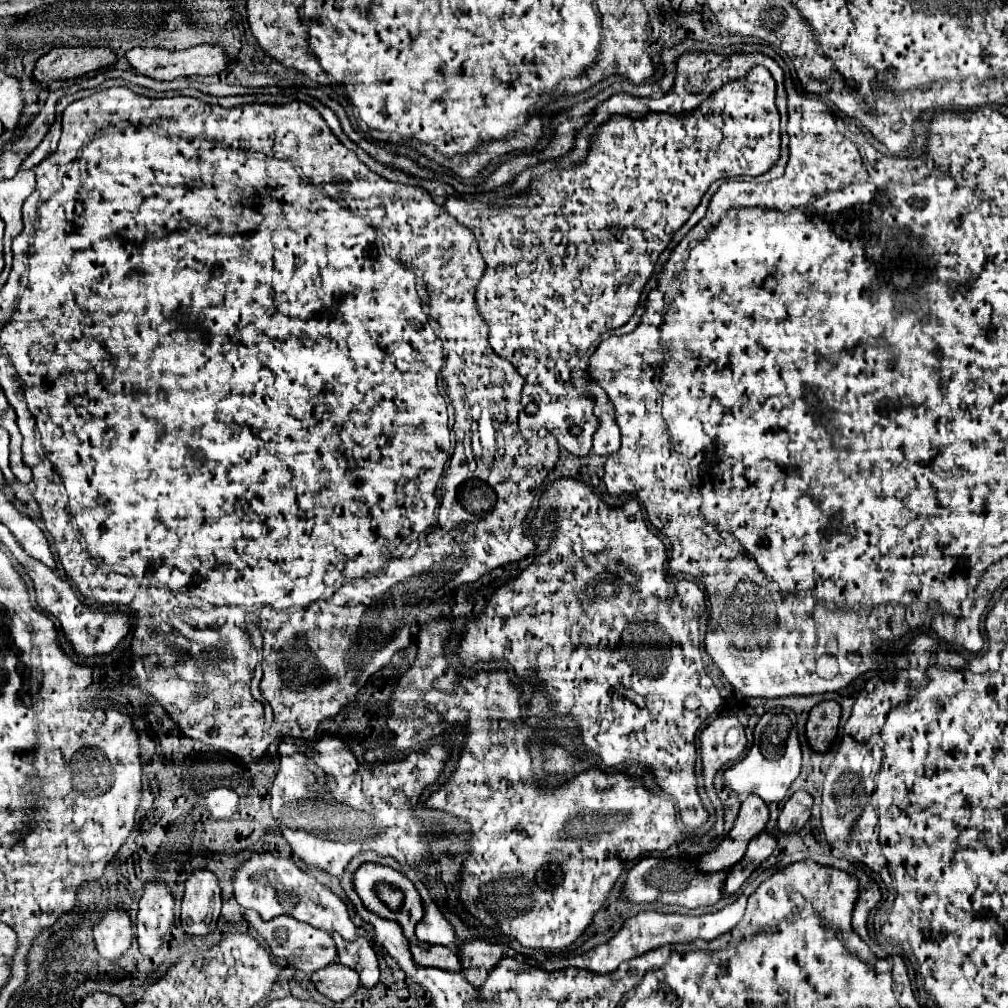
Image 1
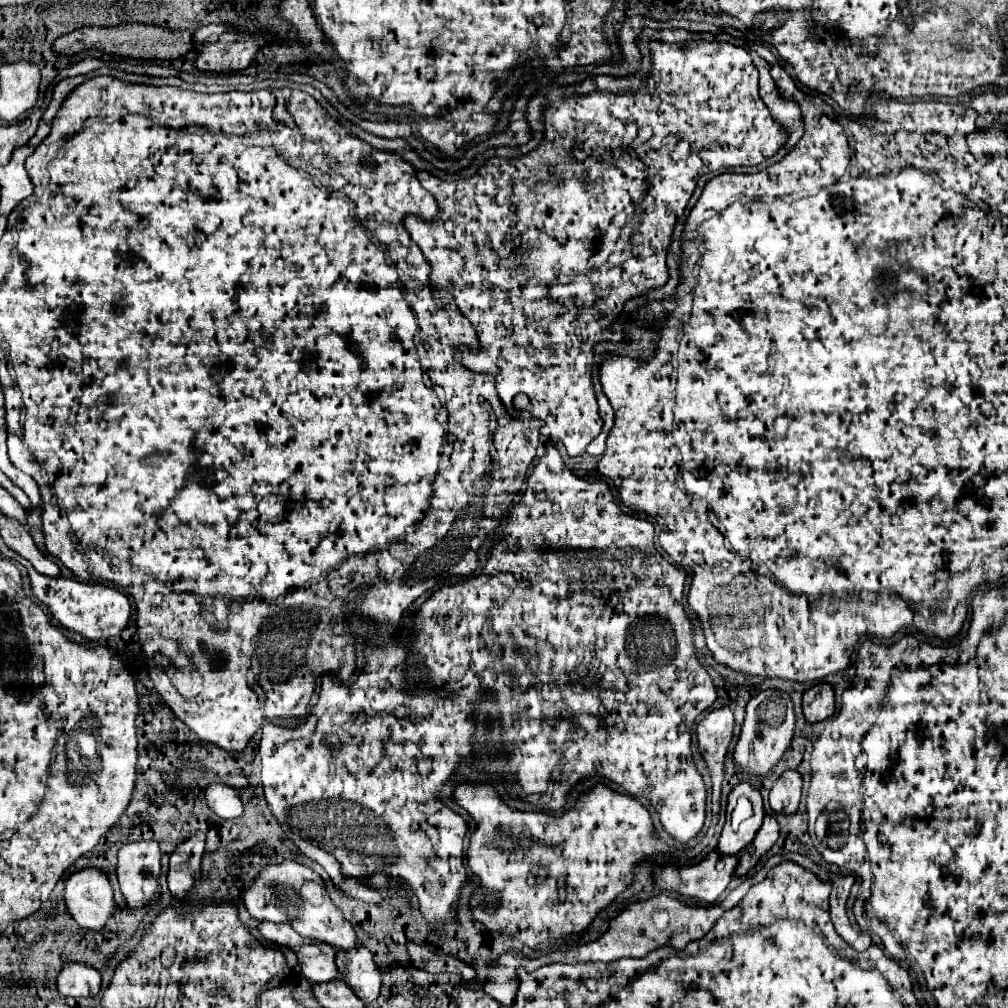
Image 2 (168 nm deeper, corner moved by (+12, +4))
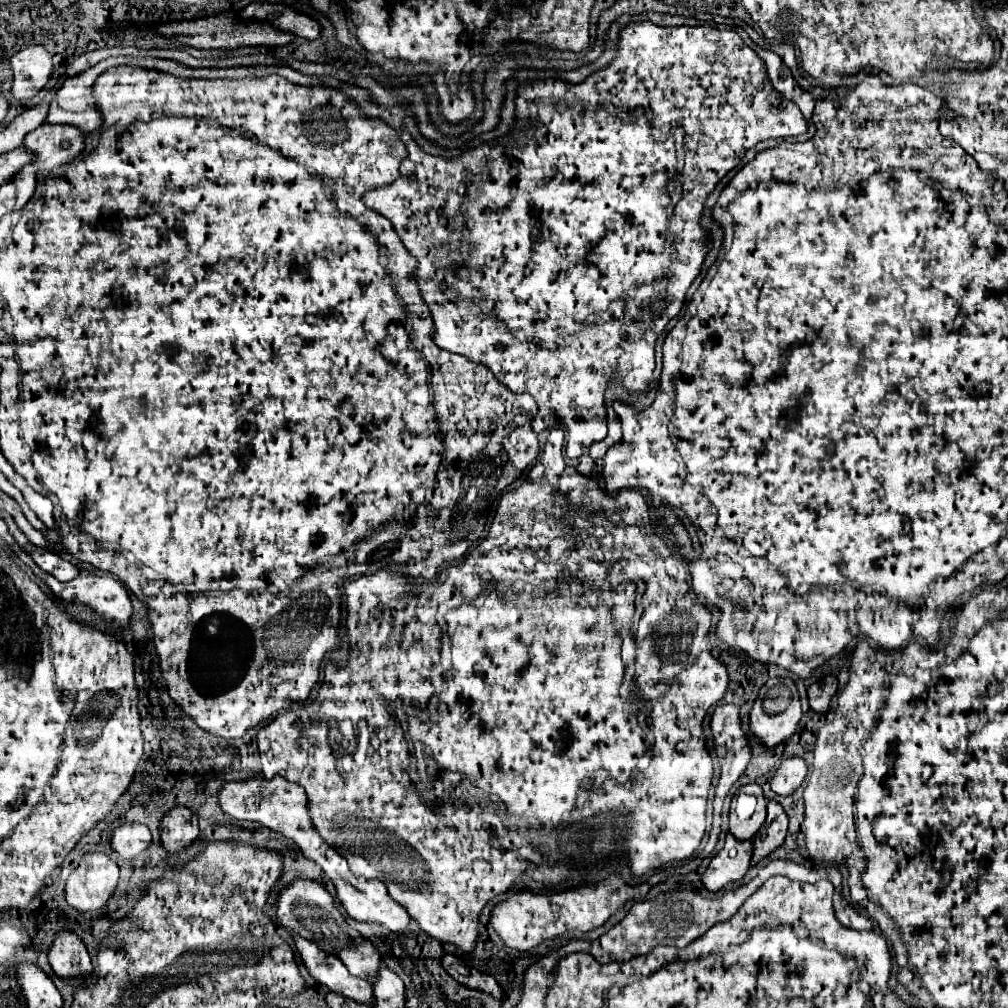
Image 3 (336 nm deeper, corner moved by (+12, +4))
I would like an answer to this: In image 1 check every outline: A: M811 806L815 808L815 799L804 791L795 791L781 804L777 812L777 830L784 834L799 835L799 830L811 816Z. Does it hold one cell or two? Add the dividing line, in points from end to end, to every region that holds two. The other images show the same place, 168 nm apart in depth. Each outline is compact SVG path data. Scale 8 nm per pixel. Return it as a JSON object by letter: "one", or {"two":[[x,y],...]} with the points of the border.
{"A":"one"}

